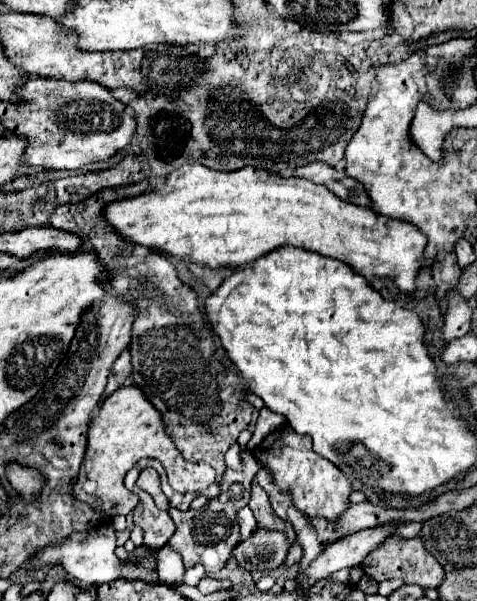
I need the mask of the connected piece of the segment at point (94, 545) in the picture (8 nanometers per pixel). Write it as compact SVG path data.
M99 527L85 531L85 533L73 533L69 539L53 545L53 547L45 547L43 551L39 551L35 557L31 557L29 565L35 569L37 565L61 565L73 579L83 581L87 585L101 585L101 583L109 583L121 577L121 569L125 565L143 565L143 569L149 569L151 573L157 573L157 551L147 551L145 557L139 559L129 559L129 561L121 561L115 555L115 533L113 531L101 531Z

